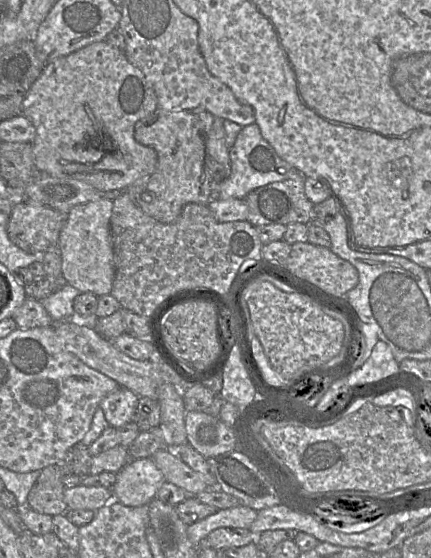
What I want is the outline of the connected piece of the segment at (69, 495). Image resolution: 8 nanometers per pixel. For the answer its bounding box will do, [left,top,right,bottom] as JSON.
[64,484,113,511]

